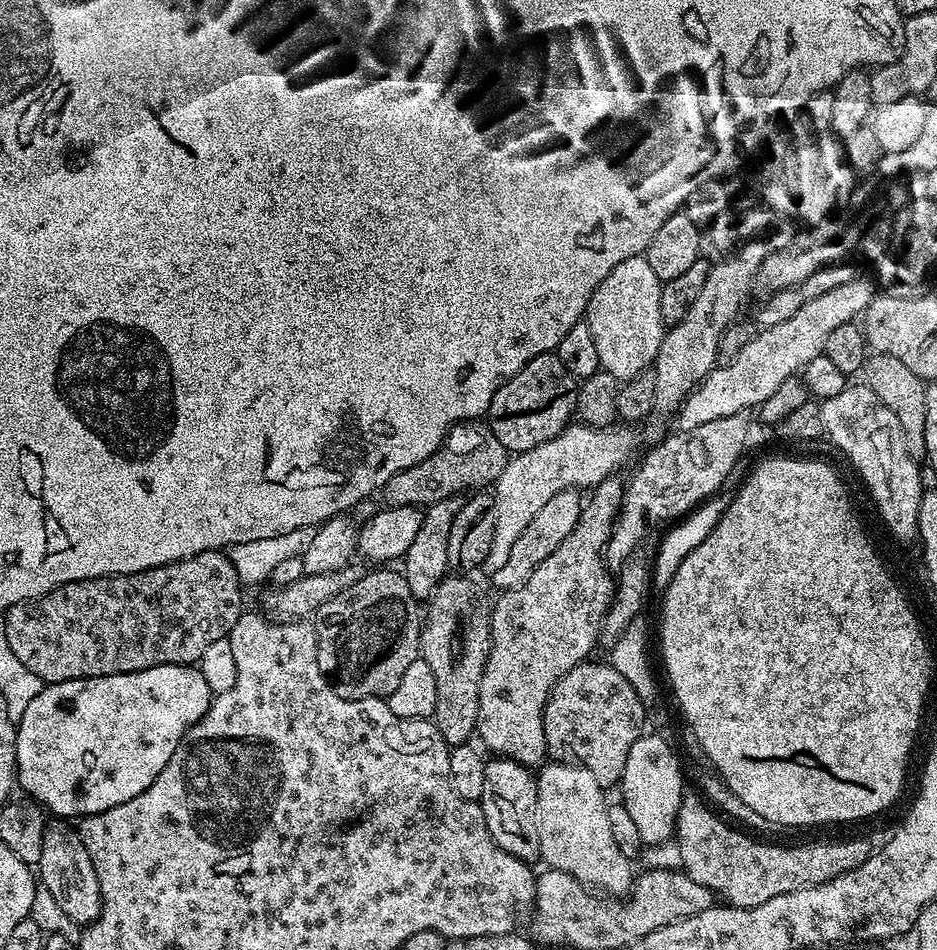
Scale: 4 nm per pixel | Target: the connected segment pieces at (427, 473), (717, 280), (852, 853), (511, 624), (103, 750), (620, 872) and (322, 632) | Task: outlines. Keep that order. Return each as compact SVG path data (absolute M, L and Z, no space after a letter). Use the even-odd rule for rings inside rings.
M479 419L463 420L461 424L456 424L448 431L444 441L440 444L440 448L434 450L434 454L430 454L430 458L394 474L385 482L382 489L383 503L393 508L414 506L423 509L434 502L442 502L442 498L450 498L457 494L468 494L473 490L487 489L484 488L487 484L488 487L495 485L496 480L502 474L502 470L506 470L509 459L510 453L504 449L502 442L498 442L498 438L494 438L494 434L488 429L487 423L481 422Z
M745 239L735 251L709 267L706 282L702 285L698 298L694 298L694 306L686 310L686 318L682 318L682 322L671 325L665 331L662 346L658 346L654 371L659 411L679 409L692 389L717 367L716 351L720 335L739 317L736 315L740 312L740 303L747 298L748 290L753 289L756 274L769 251L763 239Z
M686 794L680 803L676 815L676 845L682 850L683 871L687 872L694 882L702 882L717 897L720 896L725 905L734 908L753 908L762 902L770 902L775 896L785 896L799 888L809 888L815 884L826 884L828 881L849 872L851 868L859 868L872 855L873 845L864 840L844 840L841 844L800 844L797 848L783 848L780 844L763 844L760 840L751 840L747 831L733 826L727 819L721 818L706 803L703 795Z
M616 474L610 475L591 489L589 496L592 497L583 501L574 530L566 534L562 546L558 546L558 550L554 550L550 558L538 562L534 574L530 574L526 582L516 588L501 591L500 597L495 597L492 606L492 645L482 674L475 735L479 743L497 757L517 760L525 766L540 766L545 763L548 747L544 707L548 695L567 672L593 655L592 647L595 646L596 639L602 636L604 620L608 617L617 585L613 573L612 576L608 573L606 549L624 497L625 481L618 477Z
M163 664L162 666L154 666L147 668L141 672L123 672L117 676L95 676L94 678L86 678L85 680L67 680L61 684L50 684L41 690L38 698L34 698L34 702L30 702L30 706L26 710L26 714L22 714L22 718L16 724L16 770L22 770L22 778L18 781L19 787L23 787L27 795L33 801L38 799L38 794L48 794L52 805L47 811L56 818L74 818L74 810L82 810L82 818L93 816L99 812L110 810L114 806L118 806L122 802L130 802L130 798L138 798L138 794L142 794L142 790L146 790L146 786L150 786L154 782L154 778L158 778L158 774L162 774L162 770L166 766L166 762L170 762L170 758L174 754L174 750L179 746L180 740L185 736L196 723L204 717L206 710L212 704L214 693L210 686L206 686L206 678L202 678L199 667L189 666L186 664ZM44 750L72 750L70 756L78 756L78 758L64 758L64 760L76 760L76 762L52 762L52 760L44 760ZM50 780L52 788L48 792L44 792L44 782Z
M548 762L539 769L536 785L543 863L548 868L561 868L593 889L608 894L627 893L634 883L633 861L614 842L605 789L598 778L577 762Z
M380 566L372 570L376 572L365 571L347 590L321 604L314 613L318 666L325 676L331 678L333 688L342 698L386 698L394 694L394 689L402 679L402 674L406 674L410 662L421 659L421 605L420 608L416 605L419 604L418 597L410 590L403 571L391 572L390 569L388 566Z

